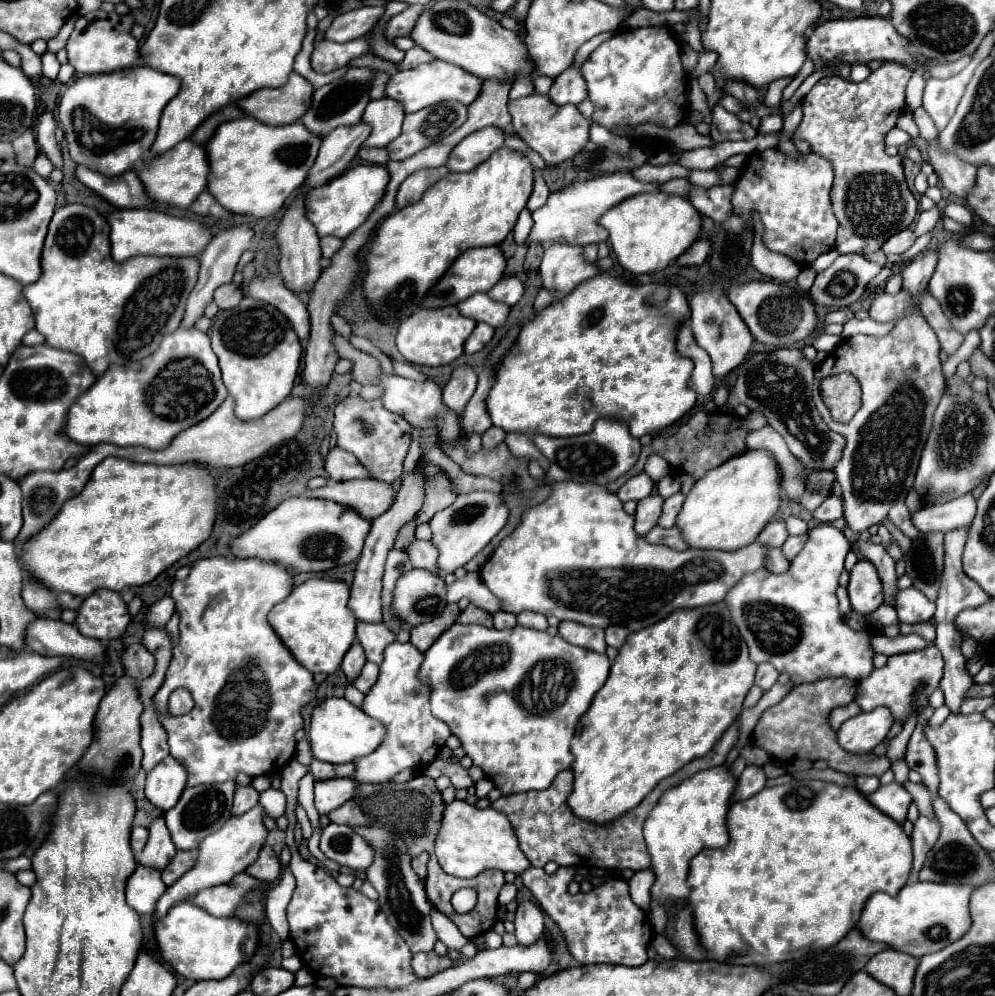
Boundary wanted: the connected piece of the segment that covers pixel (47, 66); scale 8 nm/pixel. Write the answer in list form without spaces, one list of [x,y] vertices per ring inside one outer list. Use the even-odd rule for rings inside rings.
[[[48,51],[48,53],[42,55],[42,69],[44,69],[44,75],[46,75],[48,79],[56,79],[56,77],[58,77],[60,63],[58,63],[58,59],[56,59],[54,53]]]

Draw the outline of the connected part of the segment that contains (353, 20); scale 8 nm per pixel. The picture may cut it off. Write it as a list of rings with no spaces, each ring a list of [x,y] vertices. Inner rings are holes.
[[[360,7],[344,15],[338,15],[332,21],[330,29],[326,31],[326,39],[336,43],[346,43],[346,41],[364,37],[380,21],[384,11],[386,7]]]

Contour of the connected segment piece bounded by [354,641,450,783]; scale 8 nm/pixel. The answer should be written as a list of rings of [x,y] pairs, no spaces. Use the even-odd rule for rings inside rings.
[[[394,641],[384,649],[384,661],[380,663],[378,681],[364,695],[360,709],[364,709],[366,715],[374,717],[386,727],[386,737],[374,753],[354,761],[358,781],[386,783],[404,769],[422,767],[438,757],[440,749],[450,737],[448,725],[430,713],[428,687],[418,679],[418,667],[422,665],[422,659],[424,655],[412,643]]]

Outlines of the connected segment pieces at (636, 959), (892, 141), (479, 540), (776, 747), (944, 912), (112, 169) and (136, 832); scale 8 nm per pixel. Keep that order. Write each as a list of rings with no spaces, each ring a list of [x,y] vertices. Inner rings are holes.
[[[528,867],[520,877],[522,883],[532,891],[540,907],[548,917],[560,927],[566,949],[580,965],[628,965],[640,967],[648,961],[648,943],[652,939],[652,927],[646,925],[646,913],[634,905],[628,893],[628,881],[624,877],[612,875],[602,885],[594,887],[590,893],[568,893],[568,883],[574,871],[570,867],[560,867],[554,875],[546,875],[544,869]]]
[[[894,127],[894,129],[890,129],[890,131],[888,131],[888,135],[886,135],[884,143],[886,143],[888,147],[890,147],[890,145],[904,145],[904,143],[908,143],[908,139],[910,139],[910,135],[908,135],[908,133],[904,133],[902,129]]]
[[[472,491],[472,493],[460,493],[456,501],[434,515],[430,521],[432,527],[432,543],[440,549],[438,567],[442,573],[454,573],[454,569],[464,567],[476,553],[480,553],[490,539],[506,525],[508,521],[508,507],[502,499],[502,495],[496,495],[492,491]]]
[[[836,677],[822,679],[816,683],[806,683],[806,685],[794,685],[778,705],[762,713],[752,735],[754,745],[766,749],[774,759],[784,763],[794,759],[810,759],[810,761],[824,759],[832,769],[848,775],[880,777],[884,771],[890,769],[890,761],[886,757],[874,757],[872,753],[866,755],[846,753],[836,741],[836,731],[832,731],[828,725],[828,713],[834,707],[852,703],[856,697],[856,689],[858,689],[856,681],[836,679]]]
[[[916,881],[904,885],[894,897],[888,893],[874,893],[866,901],[858,929],[862,929],[862,933],[872,941],[884,941],[912,957],[924,957],[958,941],[970,929],[972,919],[968,901],[972,891],[974,889],[966,889],[966,885]]]
[[[146,65],[76,79],[76,83],[64,91],[56,115],[70,157],[106,177],[132,169],[154,143],[162,109],[178,91],[178,77]]]
[[[134,827],[132,829],[132,849],[134,849],[134,853],[140,853],[144,849],[146,837],[148,837],[148,829],[146,827]]]

